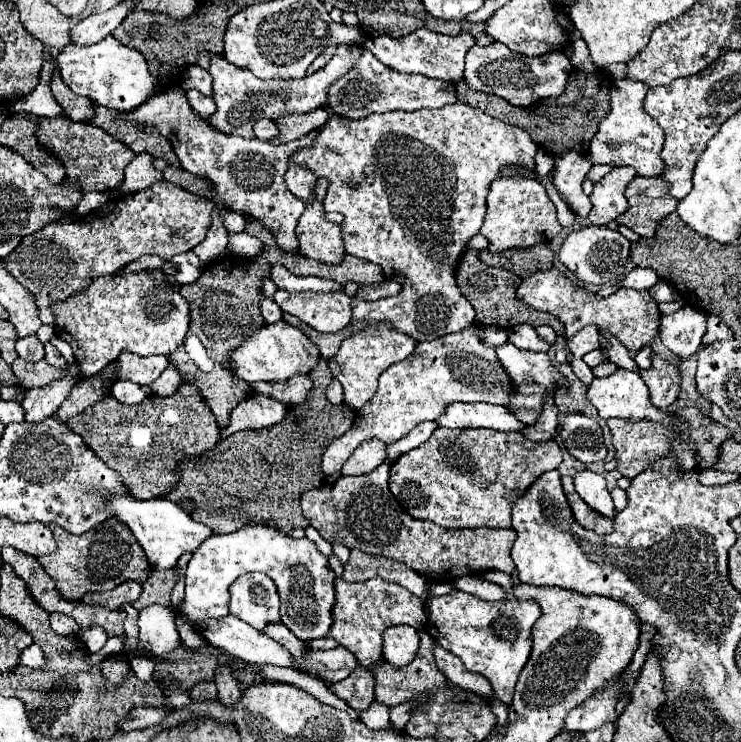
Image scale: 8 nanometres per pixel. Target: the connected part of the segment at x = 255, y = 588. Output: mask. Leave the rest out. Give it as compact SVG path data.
M246 574L240 576L230 586L230 614L248 622L252 628L264 632L264 628L272 622L280 622L280 598L274 582L262 574Z

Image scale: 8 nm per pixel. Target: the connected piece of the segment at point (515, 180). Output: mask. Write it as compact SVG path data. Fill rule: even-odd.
M498 176L490 184L486 206L488 208L480 234L488 238L490 254L500 254L510 248L530 248L542 242L550 242L562 230L560 222L556 220L556 208L550 202L544 186L532 178Z

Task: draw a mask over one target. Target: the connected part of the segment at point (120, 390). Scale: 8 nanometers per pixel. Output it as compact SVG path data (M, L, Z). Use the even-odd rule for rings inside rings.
M118 380L112 384L110 392L122 404L140 404L144 398L150 396L150 386L138 386L128 380Z

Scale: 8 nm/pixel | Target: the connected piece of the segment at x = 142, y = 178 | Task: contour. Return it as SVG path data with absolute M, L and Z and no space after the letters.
M138 154L128 166L126 166L126 176L124 182L116 188L116 190L130 190L130 192L138 192L144 190L148 186L152 186L154 182L162 180L162 172L156 170L152 166L154 158L150 154Z

